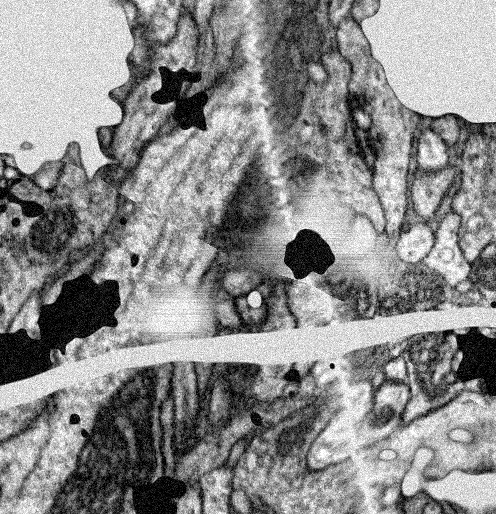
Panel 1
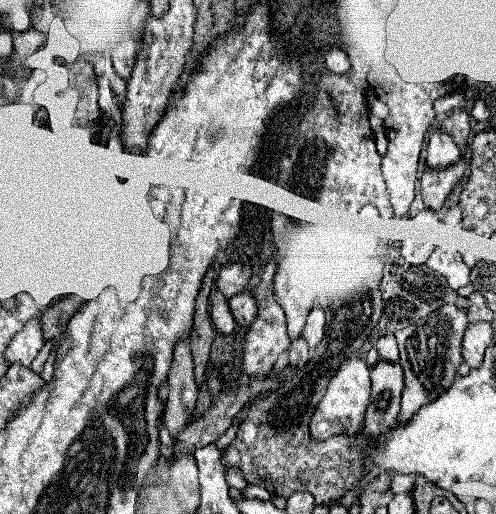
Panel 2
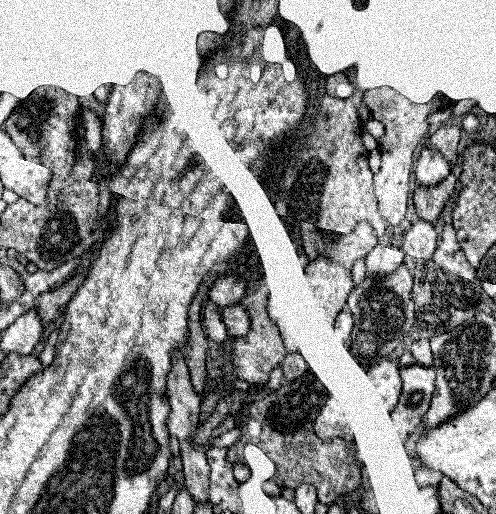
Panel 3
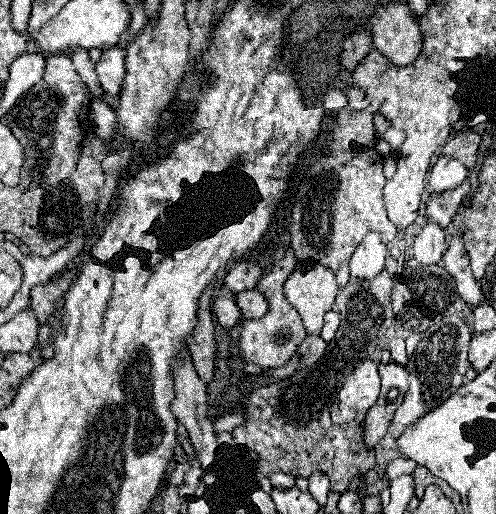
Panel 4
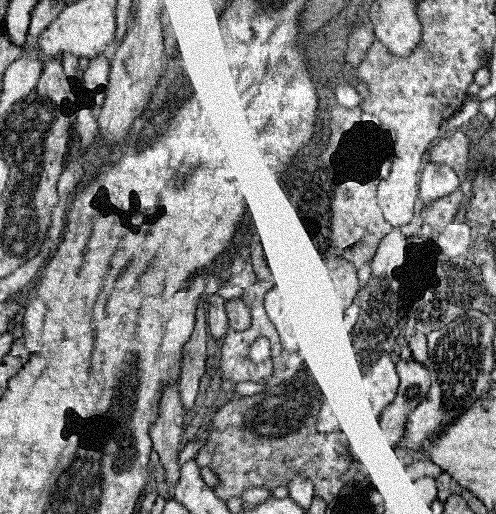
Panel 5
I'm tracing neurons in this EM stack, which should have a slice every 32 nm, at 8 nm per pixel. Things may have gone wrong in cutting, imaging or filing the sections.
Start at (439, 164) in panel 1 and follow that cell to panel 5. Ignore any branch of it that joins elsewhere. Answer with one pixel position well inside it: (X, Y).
(438, 181)

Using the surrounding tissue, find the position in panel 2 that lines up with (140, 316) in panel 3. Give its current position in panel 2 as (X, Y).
(146, 312)

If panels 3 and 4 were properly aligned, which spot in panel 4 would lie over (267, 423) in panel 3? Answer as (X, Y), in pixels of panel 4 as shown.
(281, 409)

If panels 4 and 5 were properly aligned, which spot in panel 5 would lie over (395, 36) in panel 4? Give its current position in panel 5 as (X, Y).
(393, 26)

